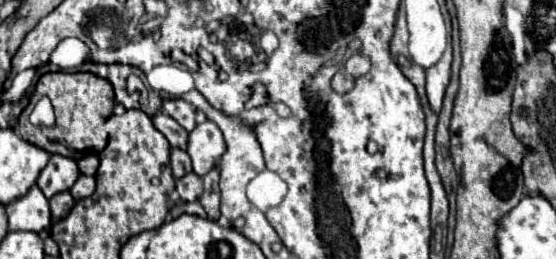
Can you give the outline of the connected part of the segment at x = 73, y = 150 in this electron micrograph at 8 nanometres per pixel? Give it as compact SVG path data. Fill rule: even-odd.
M47 73L39 79L31 101L27 105L27 109L23 109L19 123L17 123L17 131L21 135L21 139L25 139L31 145L37 145L41 149L45 149L51 155L63 155L63 157L71 157L75 161L79 161L85 155L99 155L105 145L107 145L107 131L105 131L105 121L113 115L113 107L115 107L115 97L113 97L113 87L109 81L97 77L97 75L89 75L89 73ZM47 95L55 107L55 117L57 117L57 125L53 129L41 129L35 127L29 121L29 115L33 111L33 99L39 99Z

